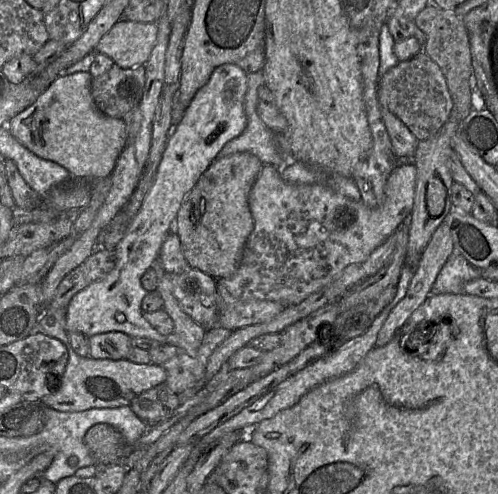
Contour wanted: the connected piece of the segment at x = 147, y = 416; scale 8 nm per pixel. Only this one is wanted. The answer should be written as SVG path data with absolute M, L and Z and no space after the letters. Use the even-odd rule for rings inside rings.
M165 382L142 392L130 407L149 427L172 417L181 402L182 396L172 392Z

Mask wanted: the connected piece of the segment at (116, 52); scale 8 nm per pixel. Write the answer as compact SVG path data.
M117 22L98 42L96 53L110 57L123 69L144 65L157 43L158 22Z

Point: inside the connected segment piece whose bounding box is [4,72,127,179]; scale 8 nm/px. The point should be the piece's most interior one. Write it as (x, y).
(63, 125)

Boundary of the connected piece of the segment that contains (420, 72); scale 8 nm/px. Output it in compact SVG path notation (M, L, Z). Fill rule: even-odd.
M421 50L413 58L400 61L396 66L389 69L379 79L378 101L381 109L387 109L399 118L415 135L419 142L433 137L450 118L453 100L449 92L447 81L440 67L424 50Z

